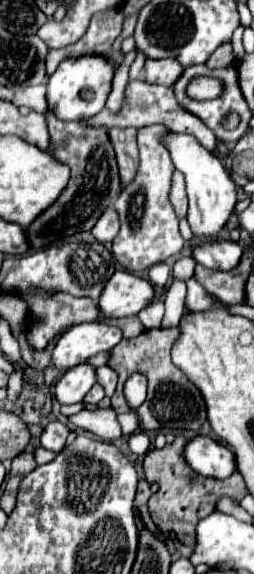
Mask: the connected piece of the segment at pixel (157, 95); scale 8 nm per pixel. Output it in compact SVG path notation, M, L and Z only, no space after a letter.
M133 80L127 84L127 90L125 90L125 100L127 104L121 108L119 114L111 114L109 110L103 110L99 112L95 118L87 120L85 124L93 124L93 126L121 126L121 128L127 128L127 126L135 126L135 128L143 128L143 126L151 126L151 124L163 124L167 126L169 130L179 130L183 134L195 134L195 138L199 138L199 142L207 148L207 150L215 150L217 146L217 136L191 112L187 112L185 108L181 108L177 104L177 98L175 98L175 92L173 88L169 86L155 86L155 84L147 84L143 80Z

